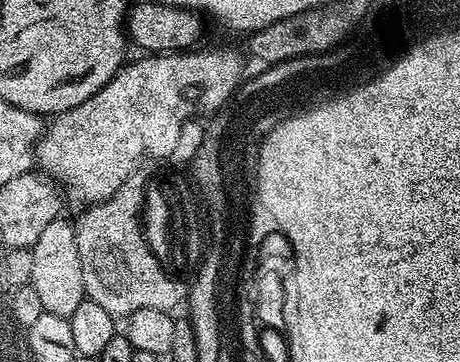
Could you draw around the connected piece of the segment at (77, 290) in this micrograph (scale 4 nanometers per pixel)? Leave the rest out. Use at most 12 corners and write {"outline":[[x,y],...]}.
{"outline":[[47,222],[31,278],[50,316],[86,300],[77,230]]}

